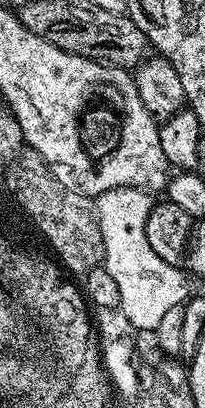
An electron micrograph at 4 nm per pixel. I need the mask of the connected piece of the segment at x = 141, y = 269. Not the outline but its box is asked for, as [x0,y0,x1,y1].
[94,187,189,333]

